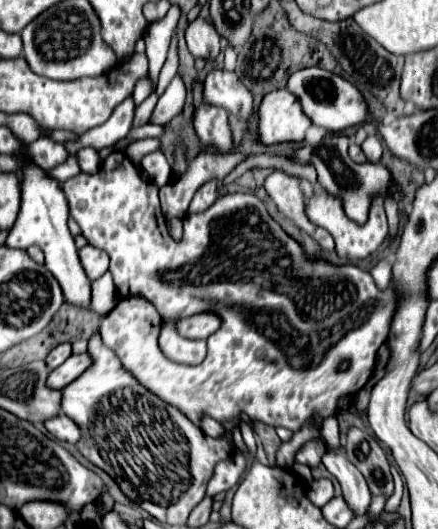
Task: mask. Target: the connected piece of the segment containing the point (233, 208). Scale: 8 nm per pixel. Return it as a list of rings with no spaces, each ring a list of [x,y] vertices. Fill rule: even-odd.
[[[113,151],[105,161],[103,167],[95,173],[95,175],[87,175],[87,173],[79,173],[67,181],[63,181],[63,193],[67,197],[69,203],[69,215],[77,221],[77,225],[81,227],[83,237],[97,249],[105,251],[111,257],[111,273],[115,279],[115,287],[119,291],[121,297],[129,297],[129,299],[121,299],[115,309],[101,321],[101,339],[105,341],[105,345],[113,351],[117,351],[117,357],[157,357],[157,359],[167,359],[159,345],[157,345],[157,333],[161,329],[161,321],[163,319],[181,319],[181,317],[189,317],[195,315],[199,311],[213,311],[221,317],[221,327],[207,339],[207,355],[203,363],[199,365],[125,365],[125,369],[129,369],[133,373],[133,377],[137,381],[141,381],[141,385],[145,385],[149,391],[153,391],[157,397],[161,397],[163,401],[167,401],[169,405],[175,405],[177,409],[181,409],[193,423],[199,423],[199,415],[201,413],[209,413],[213,419],[217,421],[227,421],[227,419],[235,419],[241,411],[245,411],[253,421],[263,421],[265,425],[271,427],[285,427],[285,429],[297,429],[313,415],[319,413],[319,419],[323,421],[329,415],[337,415],[337,399],[341,395],[355,395],[365,383],[367,377],[373,373],[375,367],[375,355],[377,355],[377,363],[385,365],[389,359],[389,349],[387,349],[387,331],[389,331],[389,317],[393,315],[395,309],[395,297],[393,291],[387,289],[385,293],[381,293],[375,283],[373,277],[365,271],[361,271],[355,265],[335,265],[323,257],[309,257],[303,247],[291,237],[287,235],[281,225],[267,213],[265,205],[261,203],[261,199],[253,193],[227,193],[223,197],[219,197],[207,211],[199,213],[199,215],[187,215],[185,217],[185,225],[183,225],[183,239],[177,243],[169,237],[167,233],[167,219],[161,213],[159,200],[159,187],[153,185],[151,181],[143,181],[139,171],[135,169],[135,165],[131,163],[129,157],[125,157],[125,153],[121,151]],[[349,359],[349,369],[345,373],[337,371],[337,365]]]

